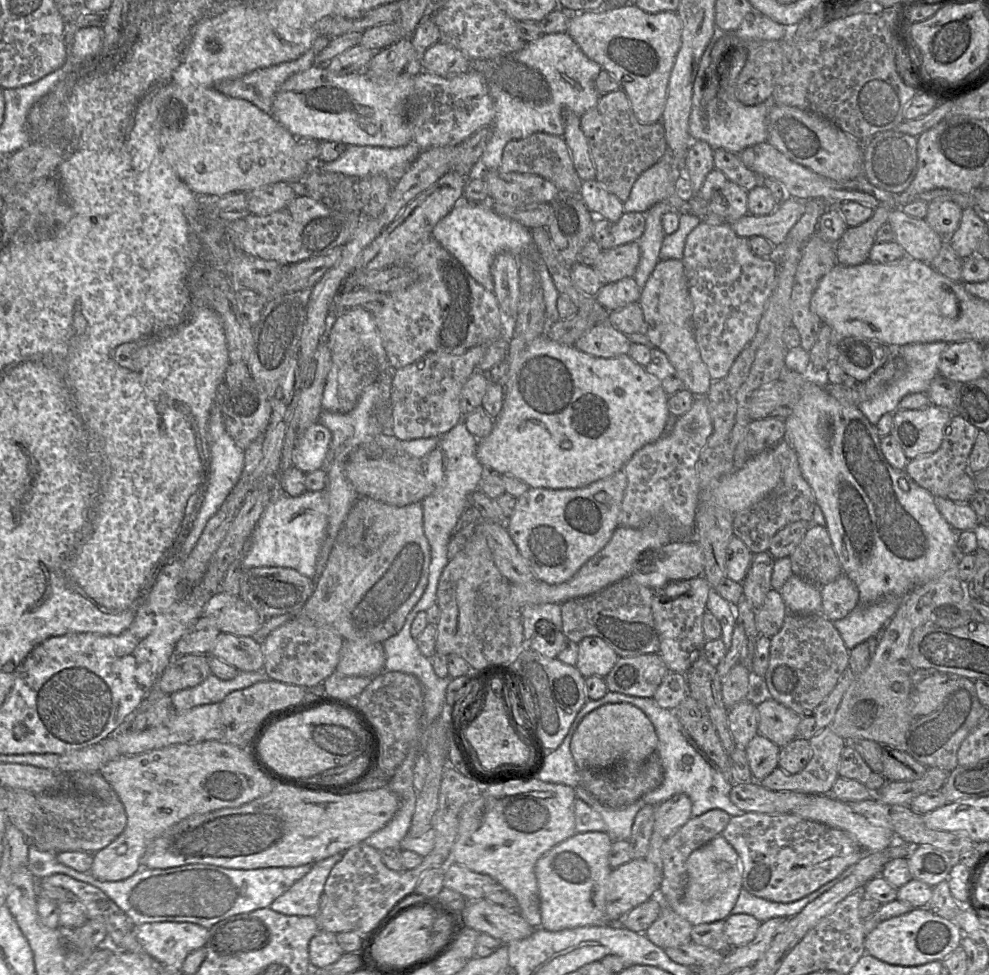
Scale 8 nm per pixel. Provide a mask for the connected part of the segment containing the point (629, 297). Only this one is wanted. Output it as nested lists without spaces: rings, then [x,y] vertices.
[[[628,277],[604,284],[594,297],[603,308],[611,312],[630,303],[638,302],[640,293],[641,289],[634,278]]]

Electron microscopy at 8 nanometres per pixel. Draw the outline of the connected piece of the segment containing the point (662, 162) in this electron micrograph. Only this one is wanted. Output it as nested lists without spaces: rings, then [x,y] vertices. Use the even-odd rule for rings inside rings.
[[[668,150],[653,166],[645,170],[634,182],[627,200],[623,203],[623,212],[645,213],[656,203],[673,197],[675,182],[683,173],[675,170],[671,164],[672,153]]]

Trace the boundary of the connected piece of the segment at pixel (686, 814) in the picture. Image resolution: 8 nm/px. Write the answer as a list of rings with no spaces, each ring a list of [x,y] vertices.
[[[683,793],[676,794],[655,807],[653,831],[664,839],[670,837],[691,817],[692,803]]]

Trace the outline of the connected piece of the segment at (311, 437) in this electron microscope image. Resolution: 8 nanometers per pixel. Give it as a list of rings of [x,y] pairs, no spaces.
[[[319,423],[309,426],[293,451],[293,466],[305,474],[322,468],[331,444],[332,434]]]

